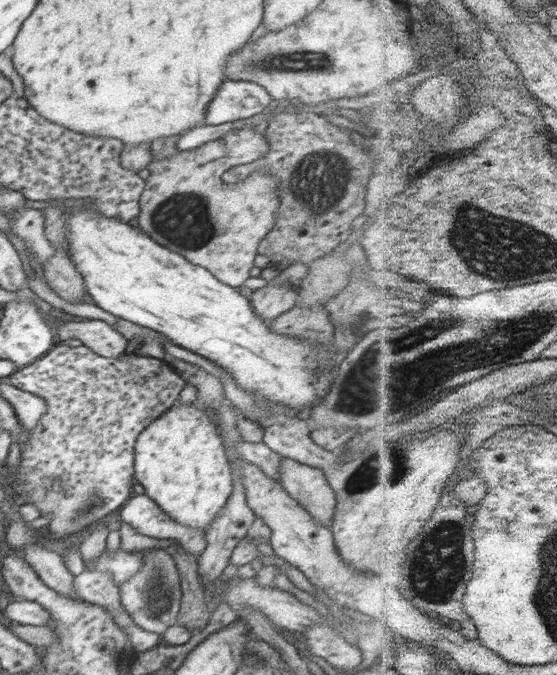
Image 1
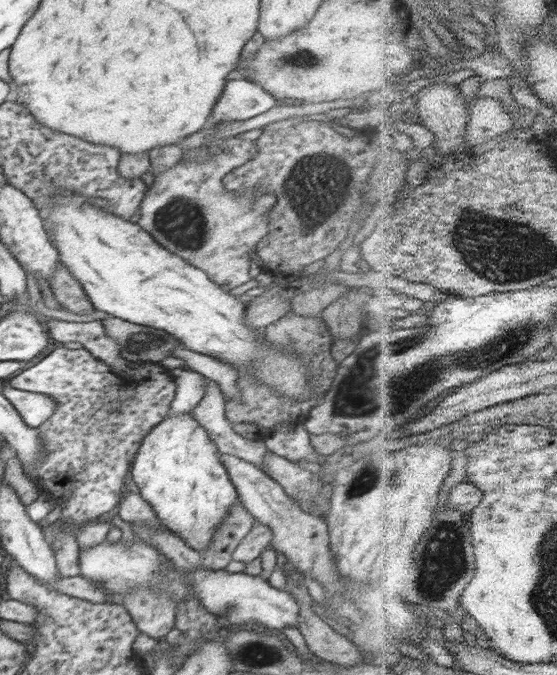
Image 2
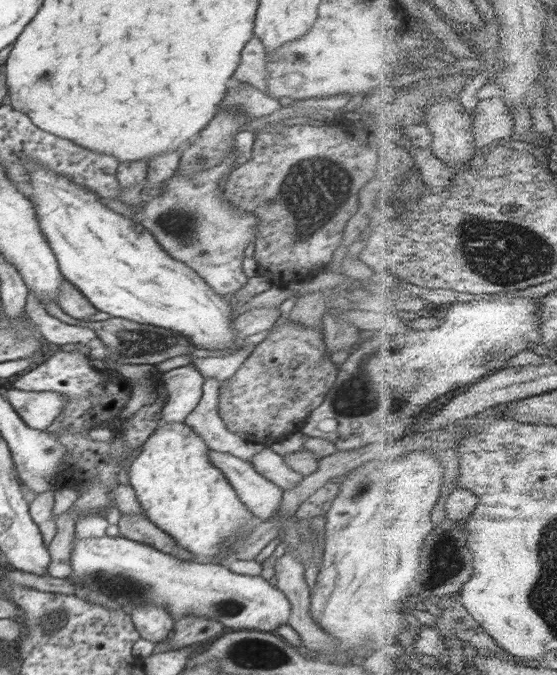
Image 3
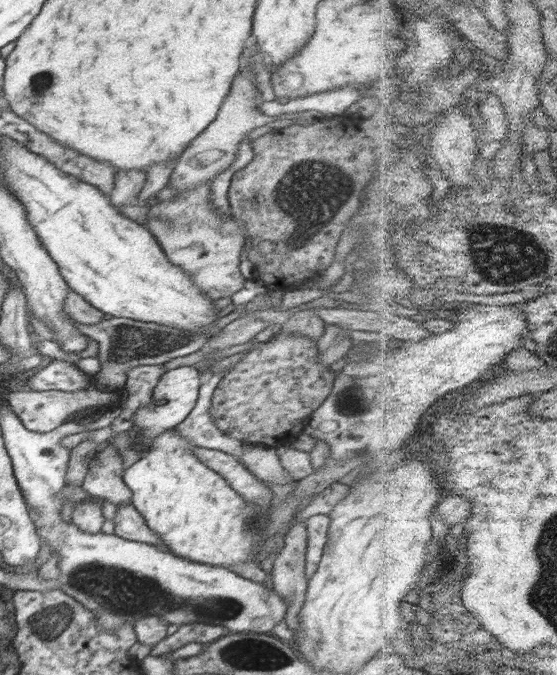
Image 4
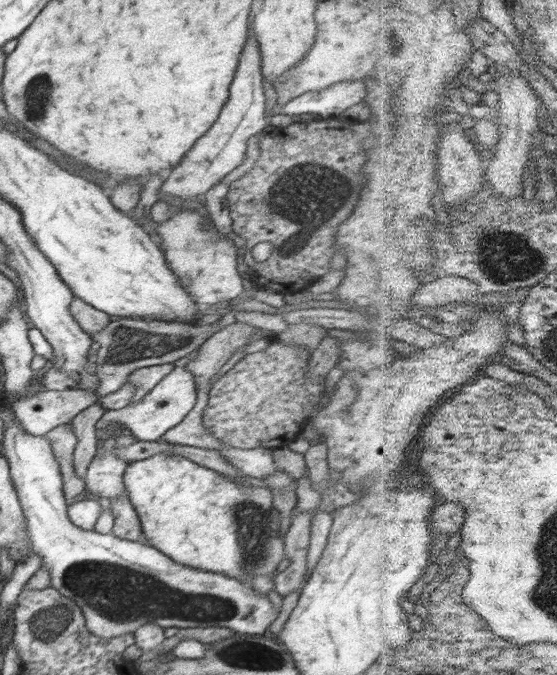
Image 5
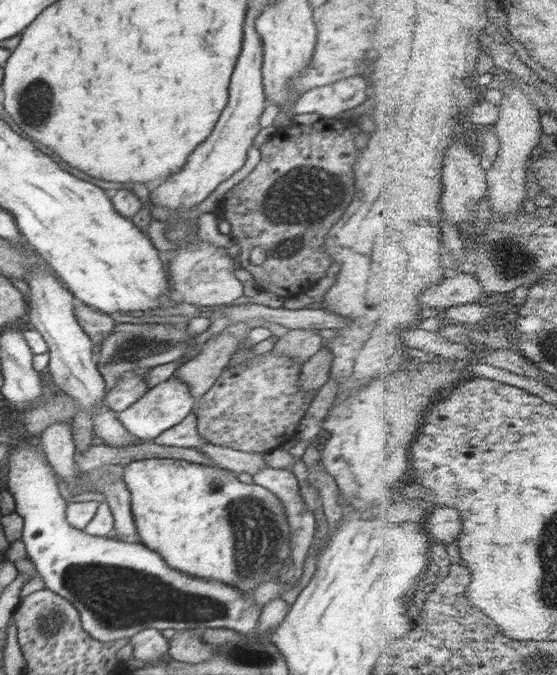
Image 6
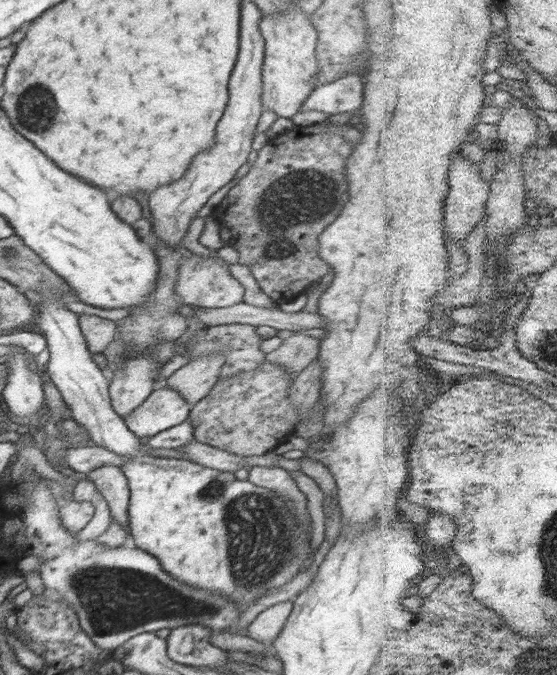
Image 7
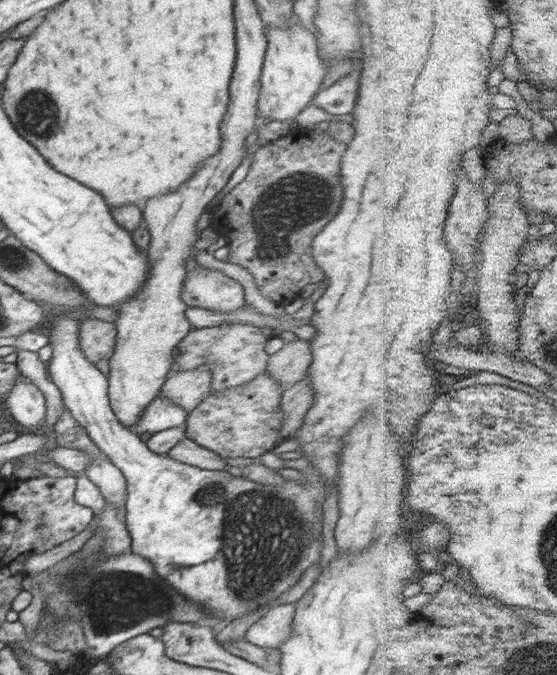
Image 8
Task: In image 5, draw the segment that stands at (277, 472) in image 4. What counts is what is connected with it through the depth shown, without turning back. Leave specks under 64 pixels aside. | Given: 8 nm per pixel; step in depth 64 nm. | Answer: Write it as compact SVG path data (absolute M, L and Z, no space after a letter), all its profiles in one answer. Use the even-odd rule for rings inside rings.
M229 446L216 451L230 461L233 466L236 466L246 477L263 479L279 470L273 458L273 449L241 449Z

